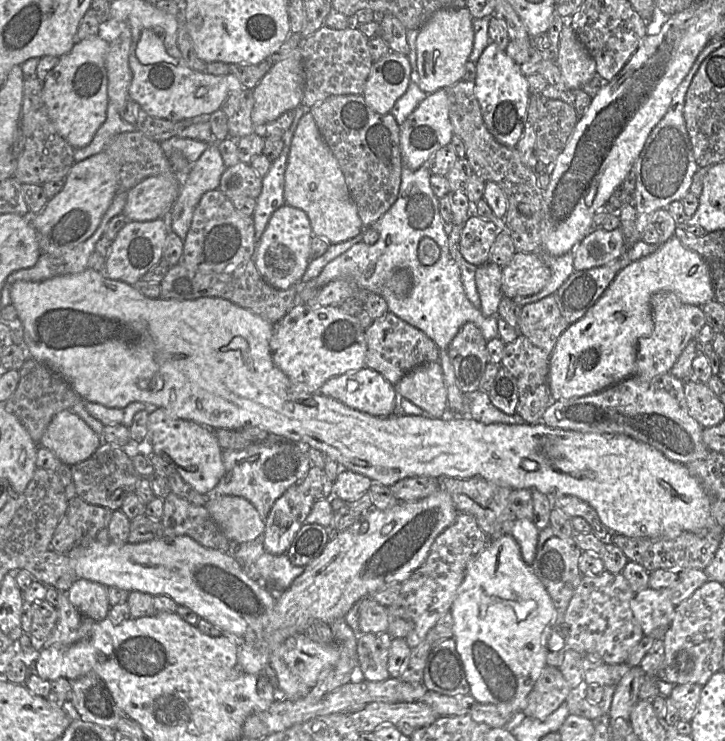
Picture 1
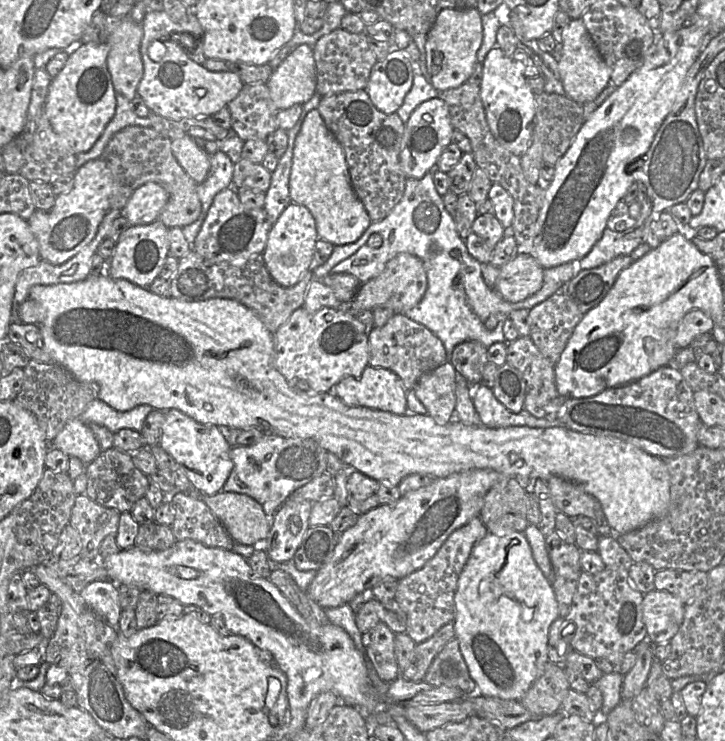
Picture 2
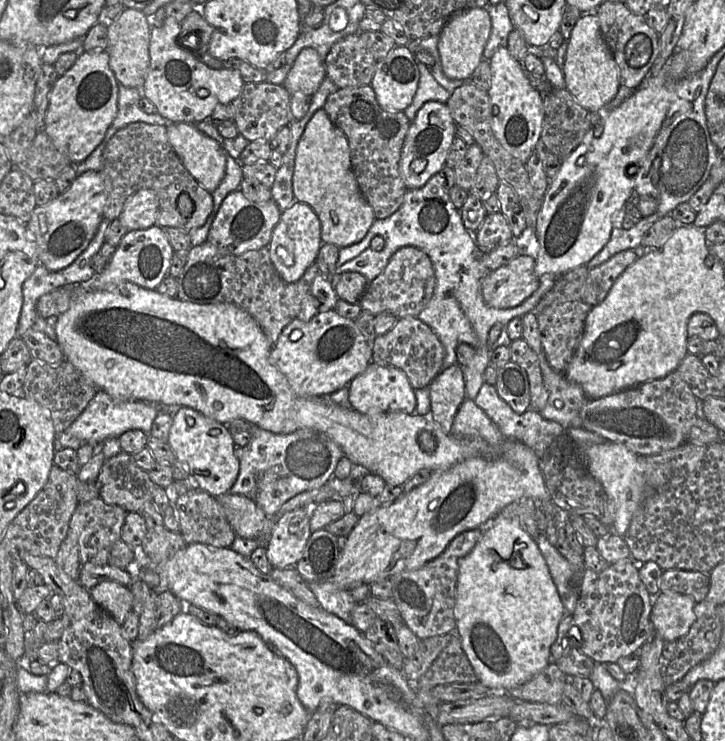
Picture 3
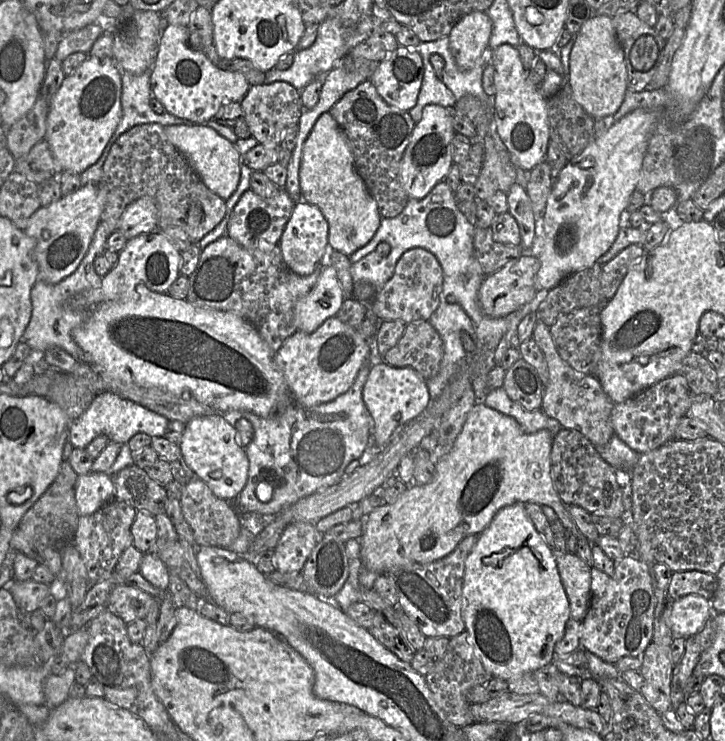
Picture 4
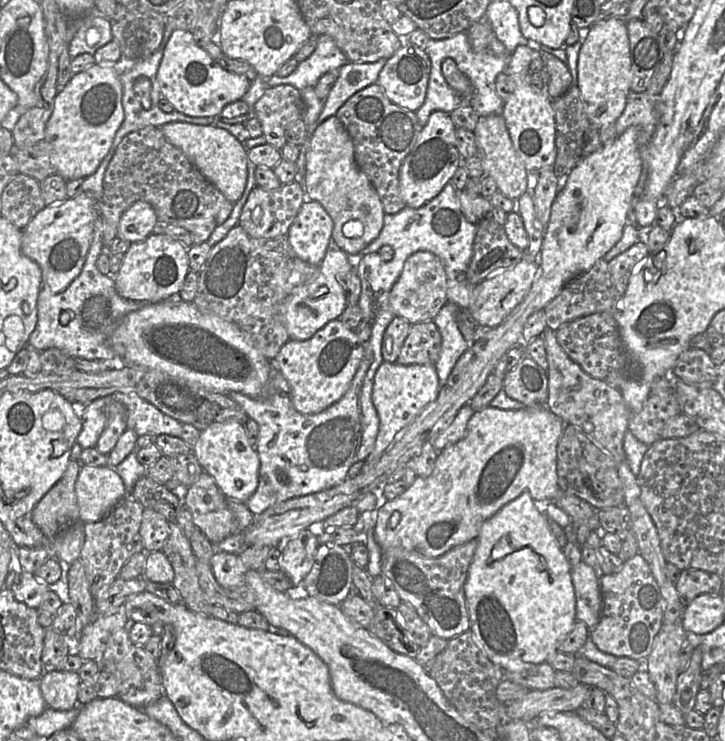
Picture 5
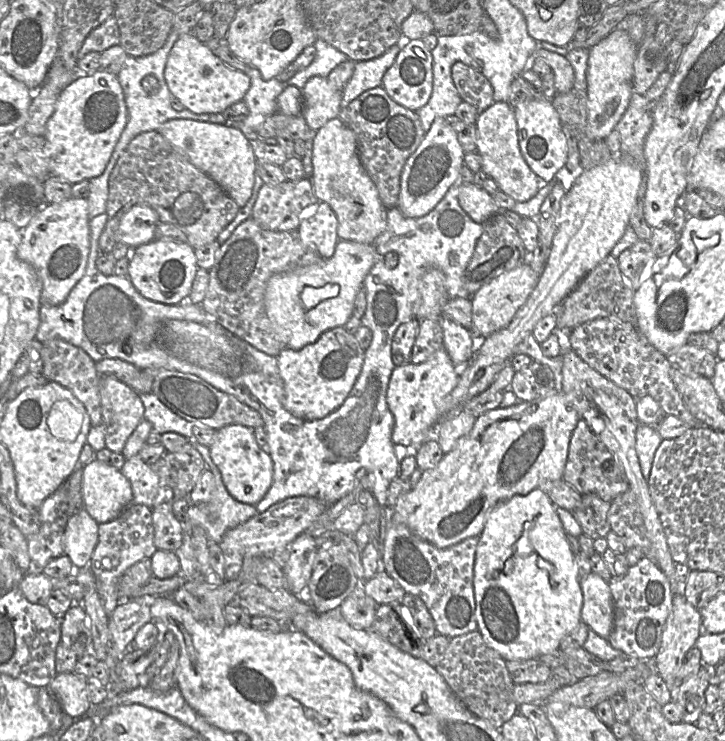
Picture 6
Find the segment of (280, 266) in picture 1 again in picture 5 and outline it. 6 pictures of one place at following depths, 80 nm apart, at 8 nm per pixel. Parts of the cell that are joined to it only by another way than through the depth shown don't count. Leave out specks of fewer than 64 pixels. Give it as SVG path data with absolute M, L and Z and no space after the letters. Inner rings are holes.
M305 200L286 234L295 254L319 265L332 242L333 220L317 201Z

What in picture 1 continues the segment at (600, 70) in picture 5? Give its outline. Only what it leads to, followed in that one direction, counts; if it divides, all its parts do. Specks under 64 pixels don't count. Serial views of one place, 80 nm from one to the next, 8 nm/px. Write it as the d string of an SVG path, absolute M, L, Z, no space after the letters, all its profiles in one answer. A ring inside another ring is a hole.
M570 18L564 19L556 63L561 69L568 89L582 89L585 84L597 77L595 62L577 38L570 25Z

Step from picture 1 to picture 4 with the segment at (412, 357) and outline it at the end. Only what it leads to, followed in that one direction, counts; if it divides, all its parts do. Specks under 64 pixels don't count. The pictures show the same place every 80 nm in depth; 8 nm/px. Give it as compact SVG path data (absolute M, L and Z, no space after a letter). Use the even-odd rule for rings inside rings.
M419 320L406 324L403 336L382 360L394 367L410 367L427 381L438 372L443 352L436 329L429 321Z

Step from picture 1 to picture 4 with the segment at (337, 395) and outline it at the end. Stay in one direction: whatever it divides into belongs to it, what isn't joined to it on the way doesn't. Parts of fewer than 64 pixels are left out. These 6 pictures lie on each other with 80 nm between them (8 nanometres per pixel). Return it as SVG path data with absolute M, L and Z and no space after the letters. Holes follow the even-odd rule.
M376 358L371 366L363 387L363 401L373 419L371 444L381 449L391 439L391 435L409 422L415 420L431 403L427 381L410 367L394 367L382 358Z

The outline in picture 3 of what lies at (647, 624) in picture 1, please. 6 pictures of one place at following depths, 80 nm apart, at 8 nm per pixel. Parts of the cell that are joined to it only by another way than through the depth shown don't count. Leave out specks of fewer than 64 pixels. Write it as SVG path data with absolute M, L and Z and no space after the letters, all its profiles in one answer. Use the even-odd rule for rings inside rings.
M661 591L654 597L651 623L654 632L664 641L677 641L686 635L696 616L696 601L688 595Z

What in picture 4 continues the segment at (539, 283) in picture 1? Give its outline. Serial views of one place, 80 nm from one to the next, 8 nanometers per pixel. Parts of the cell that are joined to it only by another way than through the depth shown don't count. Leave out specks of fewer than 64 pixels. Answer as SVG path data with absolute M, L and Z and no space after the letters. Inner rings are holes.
M521 256L499 271L485 276L478 291L484 314L500 318L529 303L537 292L535 278L539 267L539 258Z

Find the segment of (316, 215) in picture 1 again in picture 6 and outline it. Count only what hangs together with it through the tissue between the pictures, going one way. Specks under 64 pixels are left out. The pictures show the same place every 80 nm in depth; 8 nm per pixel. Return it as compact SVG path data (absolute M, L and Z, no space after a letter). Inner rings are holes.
M339 118L328 121L316 131L312 146L312 166L310 180L314 194L319 202L329 204L335 212L339 240L373 244L386 229L387 209L360 161L355 134Z

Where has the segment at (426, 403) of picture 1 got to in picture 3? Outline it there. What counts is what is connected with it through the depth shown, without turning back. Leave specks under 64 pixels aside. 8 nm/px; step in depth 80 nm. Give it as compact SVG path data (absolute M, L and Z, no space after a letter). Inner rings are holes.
M455 364L441 370L427 388L432 418L445 433L451 434L455 415L466 399L462 367Z

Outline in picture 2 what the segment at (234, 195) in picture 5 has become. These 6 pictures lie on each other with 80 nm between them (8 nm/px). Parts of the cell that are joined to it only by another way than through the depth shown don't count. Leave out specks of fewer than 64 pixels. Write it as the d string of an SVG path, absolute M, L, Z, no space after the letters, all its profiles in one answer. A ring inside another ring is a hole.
M185 135L171 141L172 154L197 183L202 183L210 170L210 156L198 145L191 136Z

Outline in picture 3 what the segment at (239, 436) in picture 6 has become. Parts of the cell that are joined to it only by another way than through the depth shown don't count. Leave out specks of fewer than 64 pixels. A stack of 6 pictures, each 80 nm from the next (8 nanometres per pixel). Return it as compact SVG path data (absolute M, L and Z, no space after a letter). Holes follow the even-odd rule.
M180 407L173 413L167 443L174 451L176 459L187 467L199 489L214 497L229 493L238 477L240 463L235 455L236 446L227 424L206 417L195 409Z

